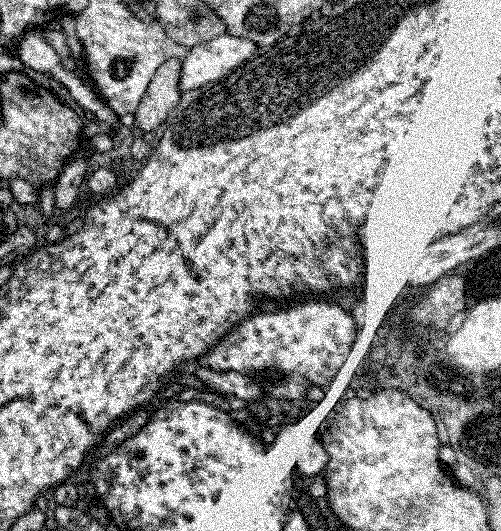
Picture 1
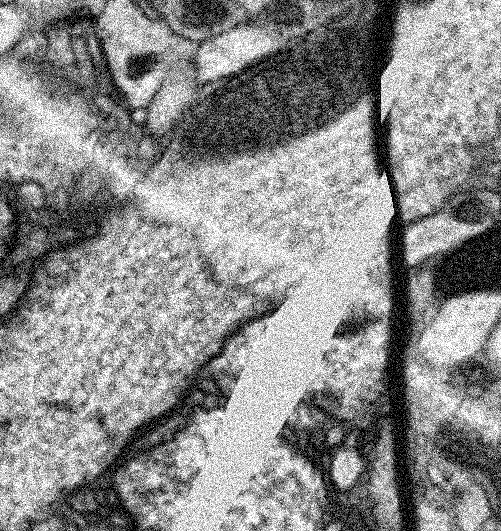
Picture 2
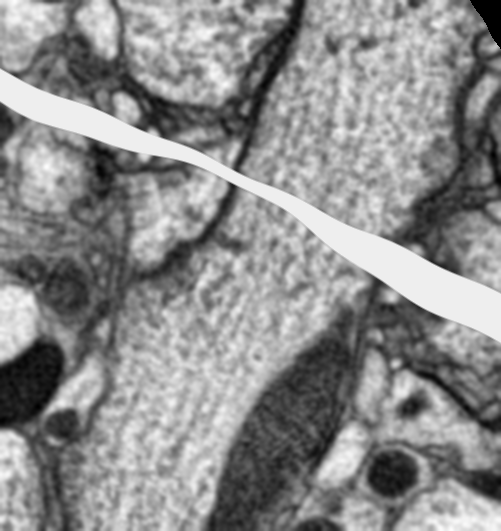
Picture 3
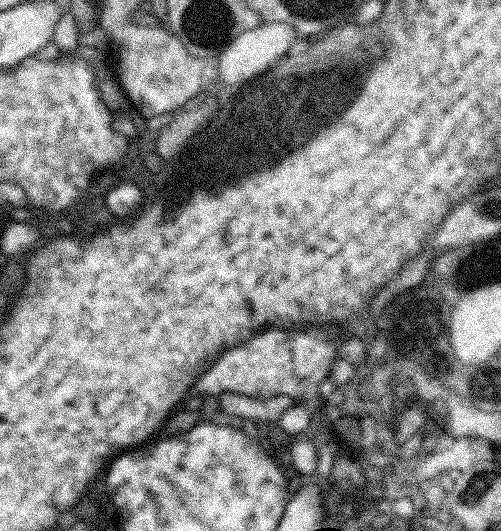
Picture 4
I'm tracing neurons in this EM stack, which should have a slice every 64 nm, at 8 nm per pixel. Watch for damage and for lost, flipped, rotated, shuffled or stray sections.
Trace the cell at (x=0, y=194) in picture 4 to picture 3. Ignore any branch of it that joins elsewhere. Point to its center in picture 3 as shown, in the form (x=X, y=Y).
(x=500, y=211)

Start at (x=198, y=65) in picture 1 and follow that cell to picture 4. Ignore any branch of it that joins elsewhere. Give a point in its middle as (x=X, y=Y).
(x=251, y=56)

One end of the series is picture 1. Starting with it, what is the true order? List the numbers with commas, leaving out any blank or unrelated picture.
1, 2, 3, 4

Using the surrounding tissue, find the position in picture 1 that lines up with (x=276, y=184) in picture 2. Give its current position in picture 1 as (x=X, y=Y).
(x=243, y=178)

